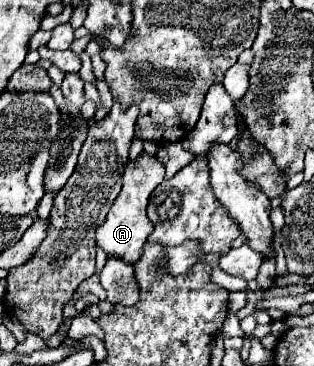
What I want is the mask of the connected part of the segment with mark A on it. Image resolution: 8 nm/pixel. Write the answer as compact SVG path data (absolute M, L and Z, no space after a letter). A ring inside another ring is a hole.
M141 152L139 158L129 160L125 166L125 176L123 176L123 188L119 196L115 198L107 220L97 228L97 244L107 252L107 256L119 256L127 264L135 264L141 254L143 254L143 244L147 236L151 234L153 222L147 218L147 202L151 192L165 180L165 166L147 152Z

